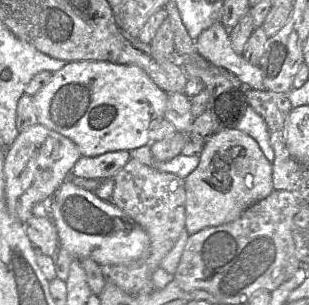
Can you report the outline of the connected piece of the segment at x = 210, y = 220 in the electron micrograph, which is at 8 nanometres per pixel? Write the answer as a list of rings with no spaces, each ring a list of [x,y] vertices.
[[[224,129],[203,145],[197,168],[184,179],[185,229],[188,235],[237,220],[254,203],[274,191],[272,163],[257,142],[237,129]]]

